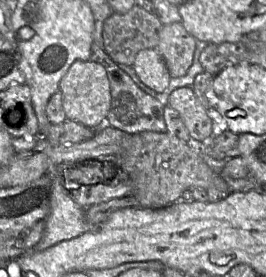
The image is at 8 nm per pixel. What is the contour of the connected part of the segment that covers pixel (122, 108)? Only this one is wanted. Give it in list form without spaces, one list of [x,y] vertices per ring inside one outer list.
[[[93,42],[90,60],[101,64],[107,72],[110,83],[111,103],[106,118],[106,125],[128,134],[139,132],[167,132],[164,120],[164,106],[151,95],[143,91],[132,78],[116,64],[98,44]]]

